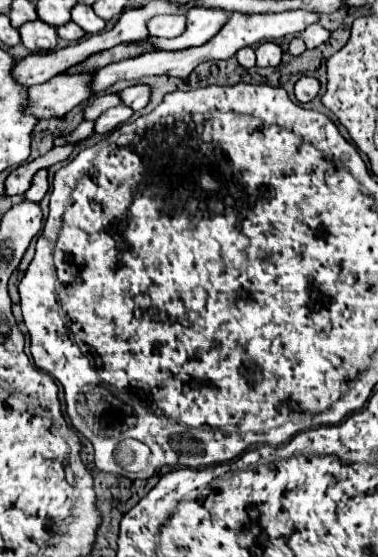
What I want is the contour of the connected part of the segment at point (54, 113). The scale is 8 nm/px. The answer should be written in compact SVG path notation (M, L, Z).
M59 74L45 84L29 86L23 112L35 118L63 118L69 110L91 98L91 74Z

